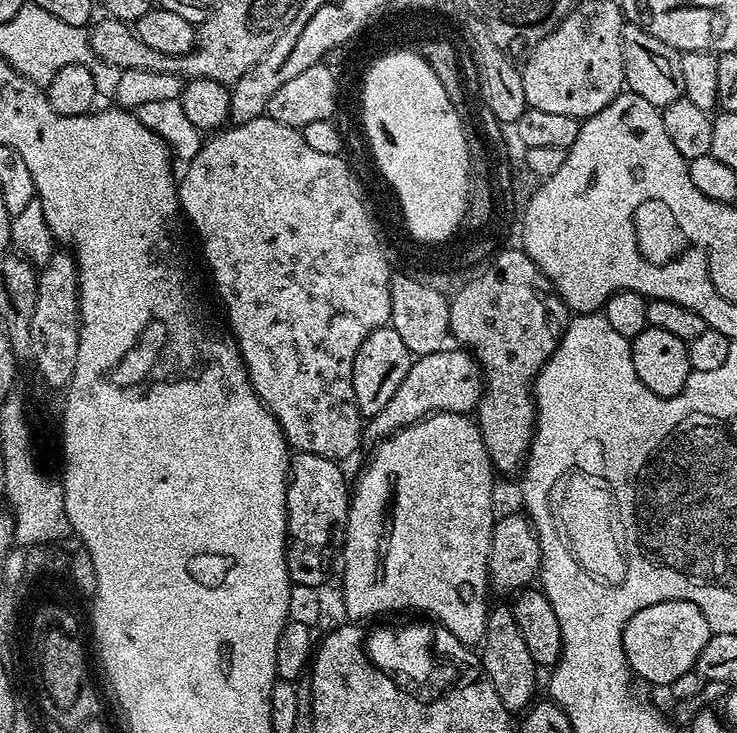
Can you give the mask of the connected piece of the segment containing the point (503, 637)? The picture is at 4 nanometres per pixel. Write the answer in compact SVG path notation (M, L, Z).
M507 603L500 604L497 608L495 605L489 611L488 631L484 634L483 648L483 675L491 680L498 698L502 698L502 706L506 706L506 710L510 714L523 713L537 699L536 672L538 672L538 665L534 662L534 658L530 658L526 638L522 638L522 630L516 625L514 614Z

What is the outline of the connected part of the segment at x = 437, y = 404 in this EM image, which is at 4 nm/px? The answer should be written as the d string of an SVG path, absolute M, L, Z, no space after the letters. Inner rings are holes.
M452 346L442 352L426 354L413 359L406 378L402 378L402 386L394 393L394 398L378 410L378 414L371 417L366 424L366 436L379 442L423 420L429 414L438 412L458 412L468 414L480 402L480 393L484 390L484 381L477 357L471 351L460 346Z

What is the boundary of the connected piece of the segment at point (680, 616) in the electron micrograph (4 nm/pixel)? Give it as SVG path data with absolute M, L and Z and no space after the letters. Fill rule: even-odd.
M667 600L646 606L646 610L638 610L638 614L624 626L624 653L628 667L648 684L670 686L679 676L695 669L702 646L706 646L712 635L713 621L702 614L695 600Z

